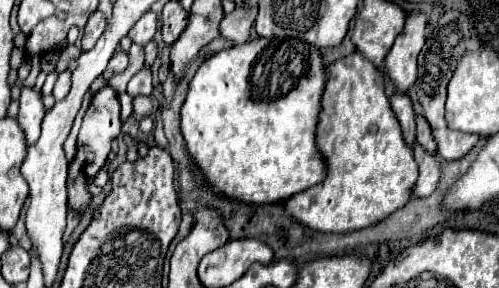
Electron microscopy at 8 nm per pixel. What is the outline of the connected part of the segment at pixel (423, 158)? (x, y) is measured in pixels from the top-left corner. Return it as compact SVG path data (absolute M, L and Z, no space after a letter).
M420 145L414 147L414 161L420 167L420 177L412 189L412 197L428 197L436 189L440 177L440 163L434 155L426 153Z

